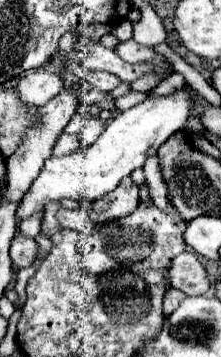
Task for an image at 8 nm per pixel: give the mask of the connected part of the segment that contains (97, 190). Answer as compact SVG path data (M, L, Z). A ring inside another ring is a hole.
M176 90L170 96L154 96L146 98L142 104L120 112L114 120L106 124L106 130L98 136L98 140L88 146L84 152L72 152L66 156L50 156L44 162L40 176L34 180L30 190L24 194L22 202L16 210L16 220L22 222L36 212L46 212L50 202L62 202L64 198L72 198L76 202L82 200L98 200L116 190L122 178L130 176L136 168L142 168L144 162L156 154L156 150L178 130L184 128L190 116L192 98L184 90Z

